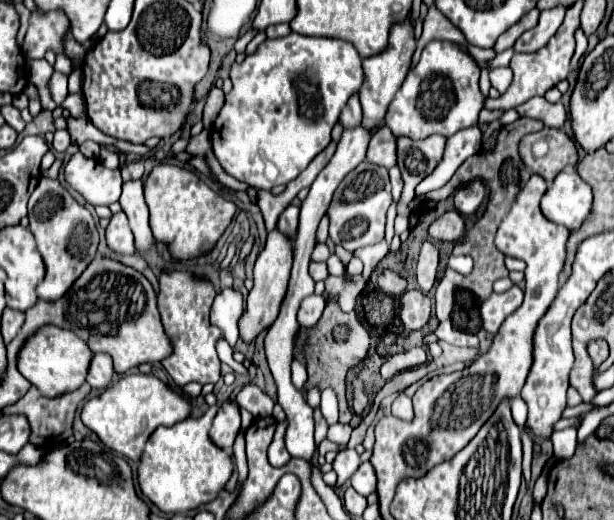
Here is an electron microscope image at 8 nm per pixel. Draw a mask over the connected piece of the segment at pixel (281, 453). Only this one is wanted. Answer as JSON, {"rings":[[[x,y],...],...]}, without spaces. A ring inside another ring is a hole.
{"rings":[[[286,422],[284,424],[278,424],[278,430],[276,430],[276,436],[268,448],[268,458],[270,458],[270,464],[280,468],[284,466],[292,456],[288,454],[288,450],[284,448],[284,428],[286,428]]]}

